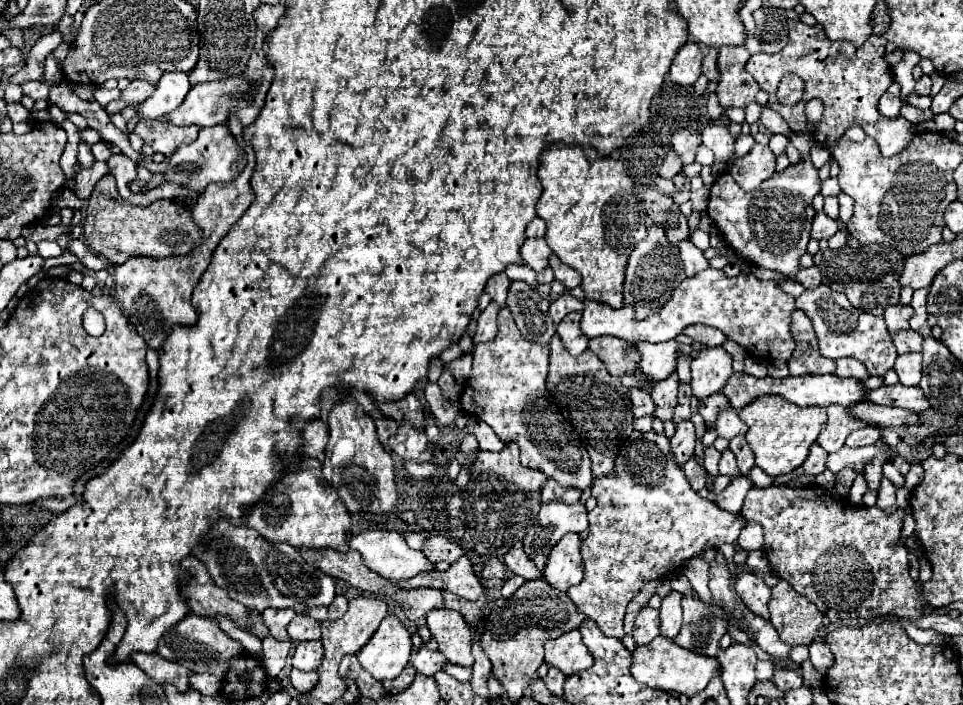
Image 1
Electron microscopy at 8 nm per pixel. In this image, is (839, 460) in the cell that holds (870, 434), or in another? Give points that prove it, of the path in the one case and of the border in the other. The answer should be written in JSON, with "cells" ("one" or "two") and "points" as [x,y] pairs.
{"cells":"two","points":[[845,445],[848,448],[854,449],[864,447],[867,445],[873,445],[873,443],[876,443],[881,438]]}

